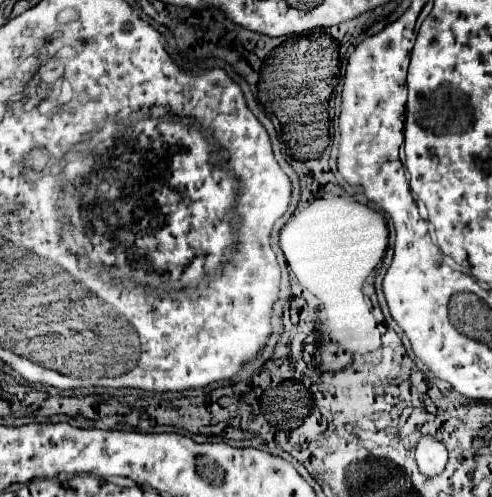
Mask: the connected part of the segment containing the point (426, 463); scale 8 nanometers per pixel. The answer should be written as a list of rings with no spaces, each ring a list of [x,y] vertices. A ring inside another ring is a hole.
[[[423,436],[415,448],[415,456],[417,456],[421,474],[425,474],[427,478],[433,478],[445,470],[447,448],[435,438]]]

